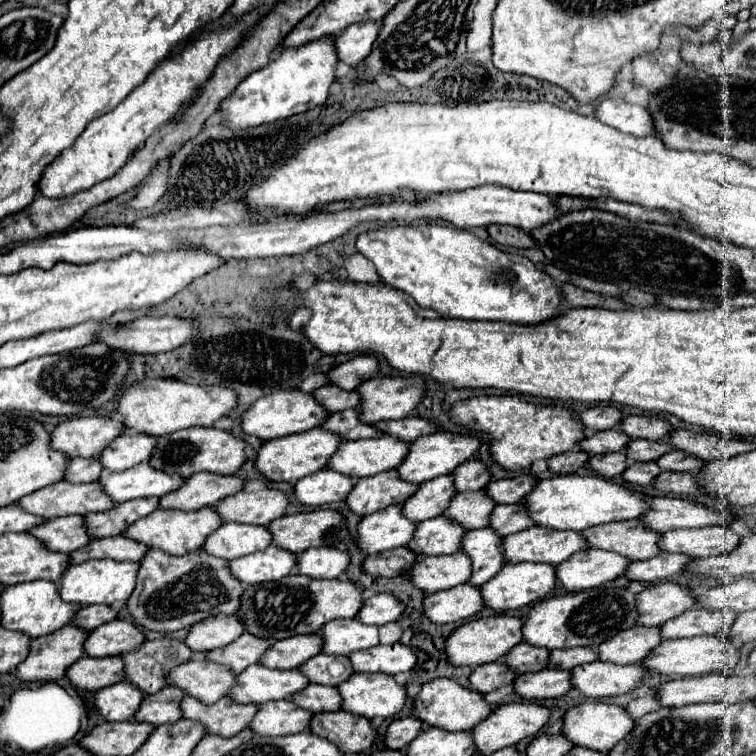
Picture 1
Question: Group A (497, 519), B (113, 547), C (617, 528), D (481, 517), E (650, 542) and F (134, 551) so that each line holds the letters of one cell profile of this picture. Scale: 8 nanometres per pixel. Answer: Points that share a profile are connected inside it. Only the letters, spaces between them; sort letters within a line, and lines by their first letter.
A
B F
C E
D

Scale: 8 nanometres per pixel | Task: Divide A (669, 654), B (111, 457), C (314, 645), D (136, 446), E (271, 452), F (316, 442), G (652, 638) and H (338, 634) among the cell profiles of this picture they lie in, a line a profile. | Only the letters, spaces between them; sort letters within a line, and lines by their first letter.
A
B D
C
E F
G
H

